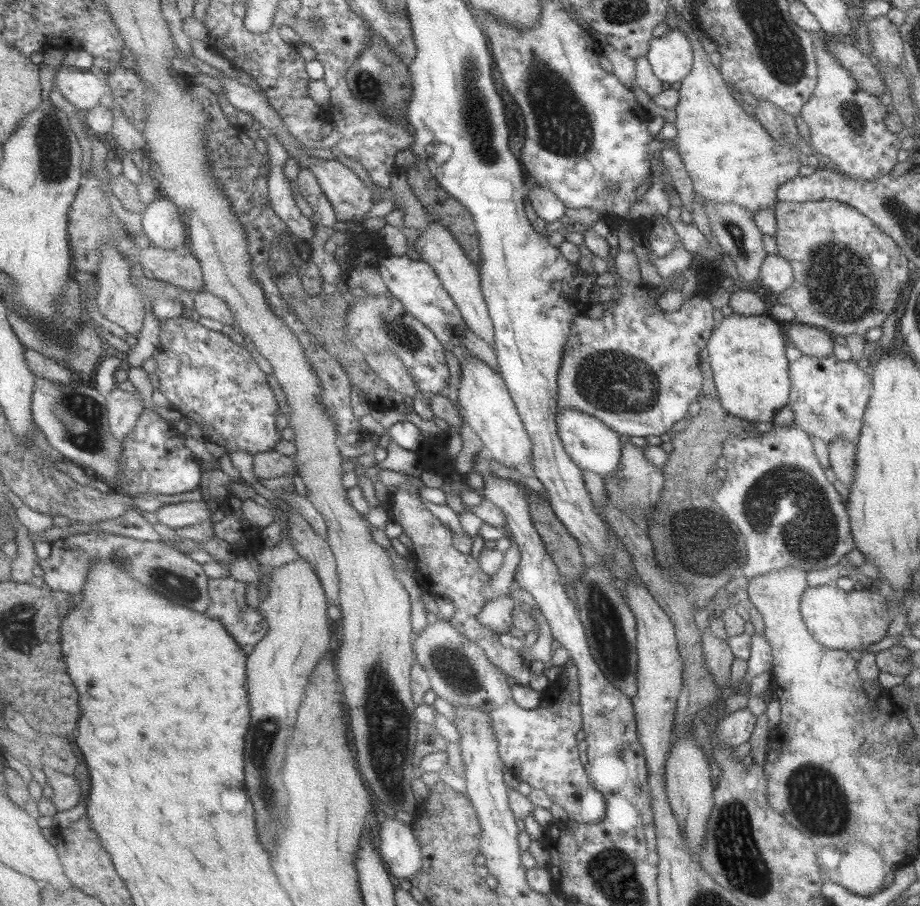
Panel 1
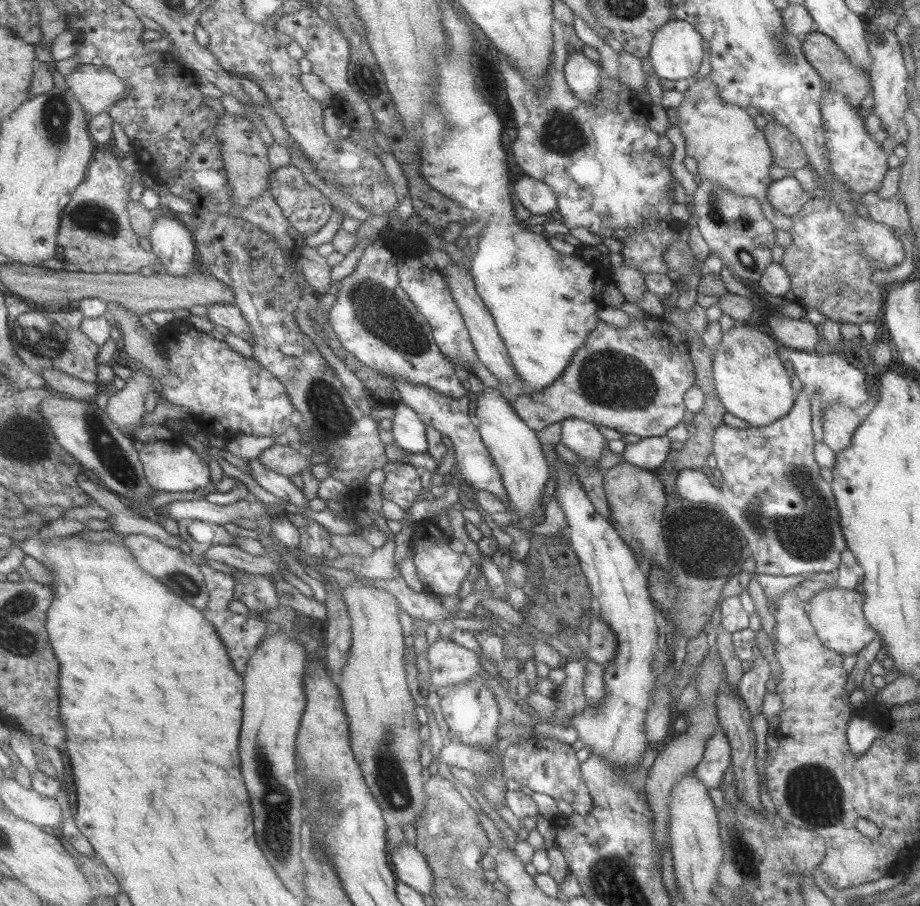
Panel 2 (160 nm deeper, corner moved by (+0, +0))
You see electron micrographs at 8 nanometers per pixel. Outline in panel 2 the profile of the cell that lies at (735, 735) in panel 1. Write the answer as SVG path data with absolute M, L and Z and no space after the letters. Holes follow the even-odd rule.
M718 726L706 740L700 761L692 768L695 779L711 790L719 787L723 772L730 763L730 748L725 733Z

